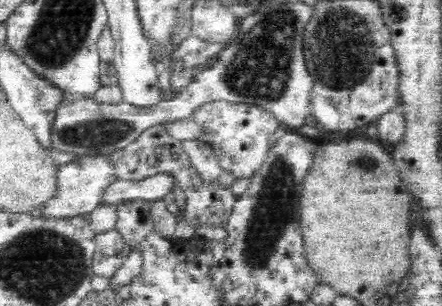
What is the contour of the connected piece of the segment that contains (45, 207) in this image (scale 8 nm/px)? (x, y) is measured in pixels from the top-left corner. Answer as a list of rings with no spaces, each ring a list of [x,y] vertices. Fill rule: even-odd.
[[[80,155],[71,162],[58,165],[54,197],[50,197],[39,206],[42,209],[41,217],[47,220],[61,220],[94,211],[100,206],[100,193],[114,180],[114,168],[110,166],[106,156]]]

